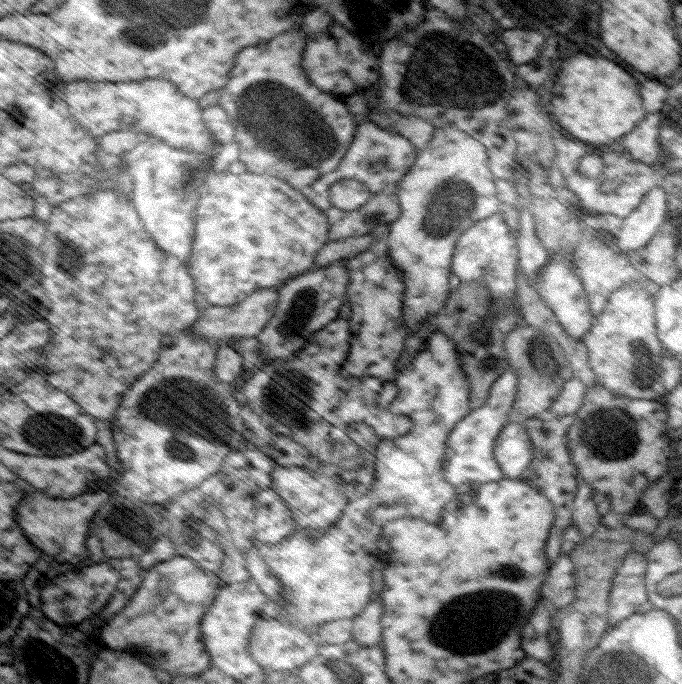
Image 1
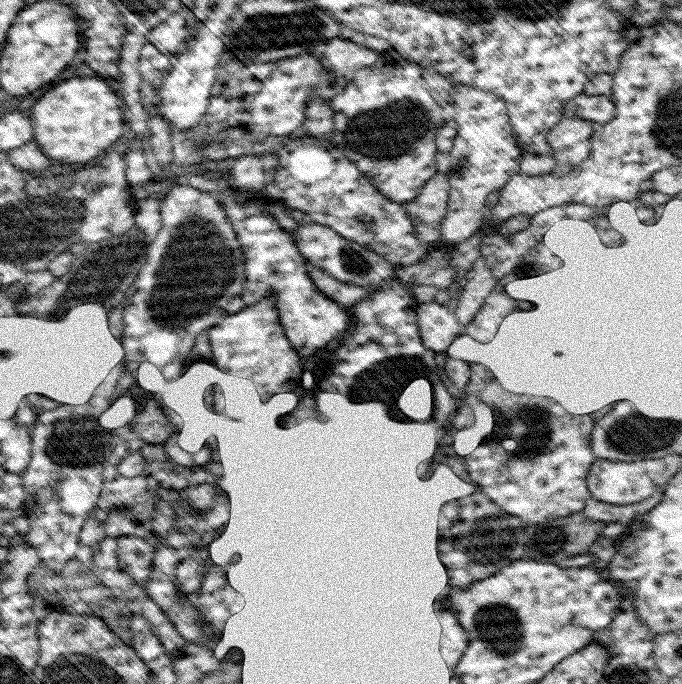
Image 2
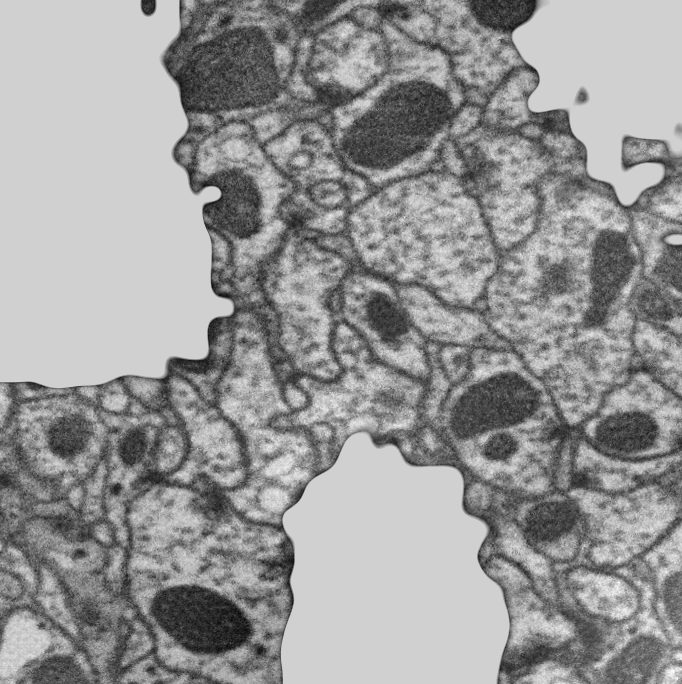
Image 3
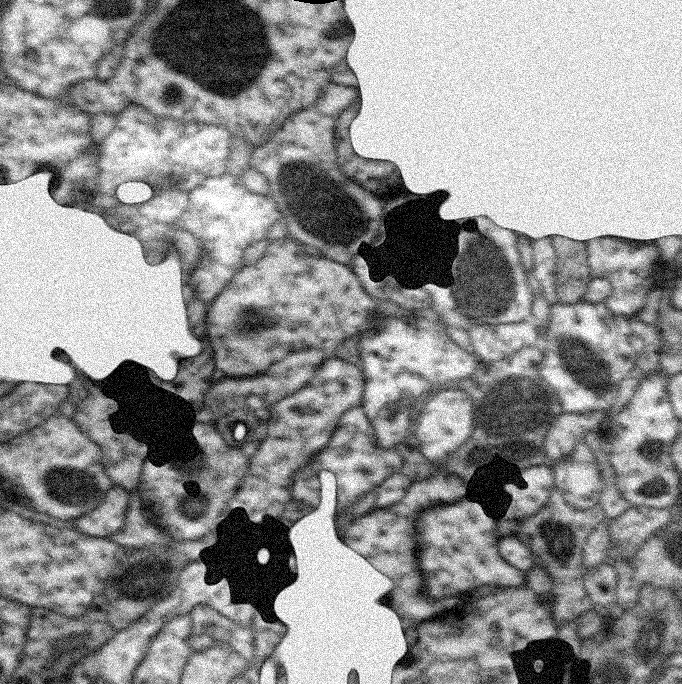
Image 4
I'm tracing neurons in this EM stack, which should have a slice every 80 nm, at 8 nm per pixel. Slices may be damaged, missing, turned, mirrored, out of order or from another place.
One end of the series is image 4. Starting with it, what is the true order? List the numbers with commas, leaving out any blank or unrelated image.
4, 3, 1, 2

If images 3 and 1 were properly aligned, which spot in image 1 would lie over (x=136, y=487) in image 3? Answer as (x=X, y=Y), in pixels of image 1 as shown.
(x=545, y=487)

